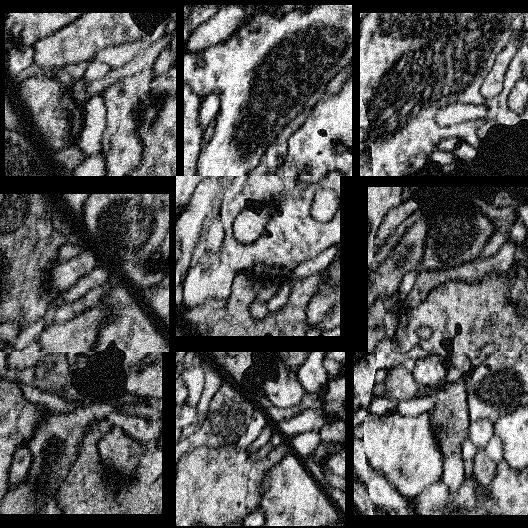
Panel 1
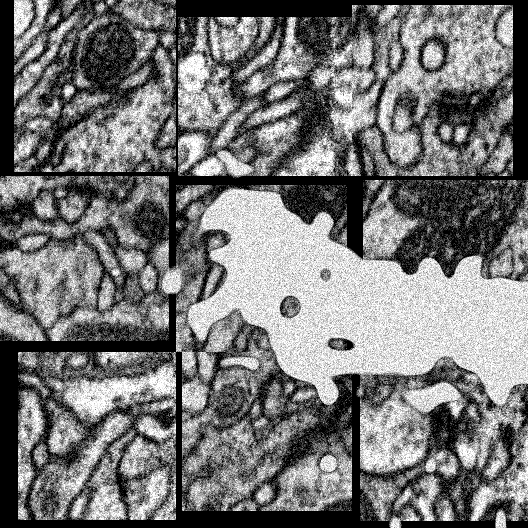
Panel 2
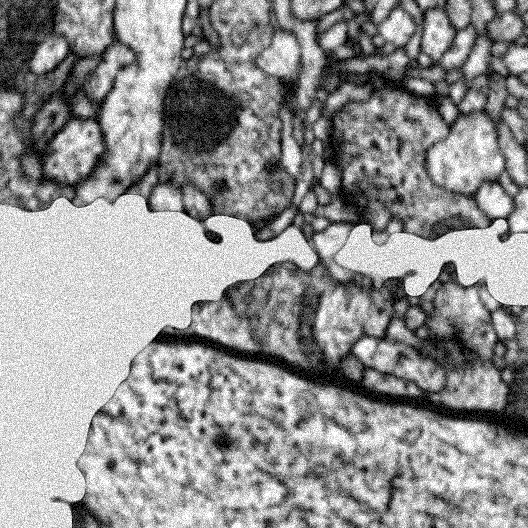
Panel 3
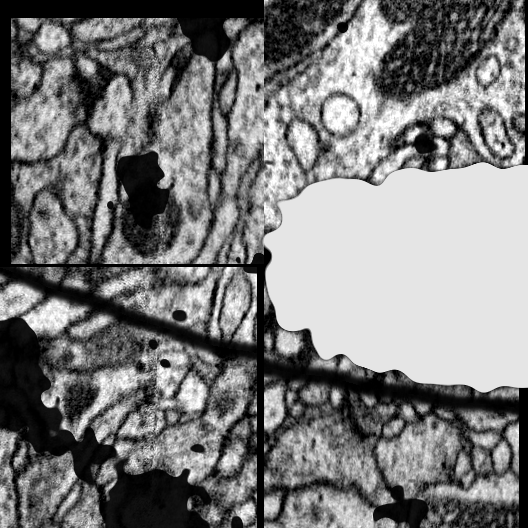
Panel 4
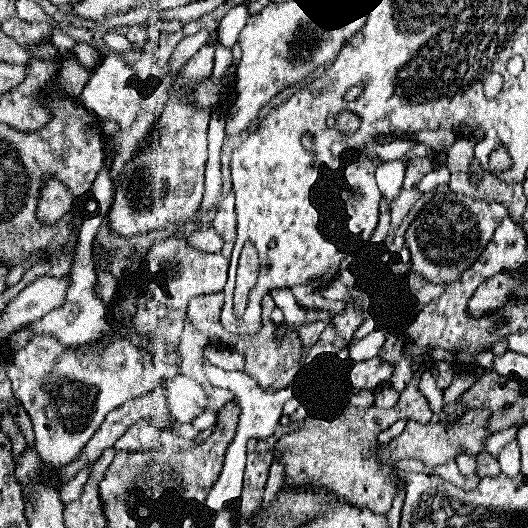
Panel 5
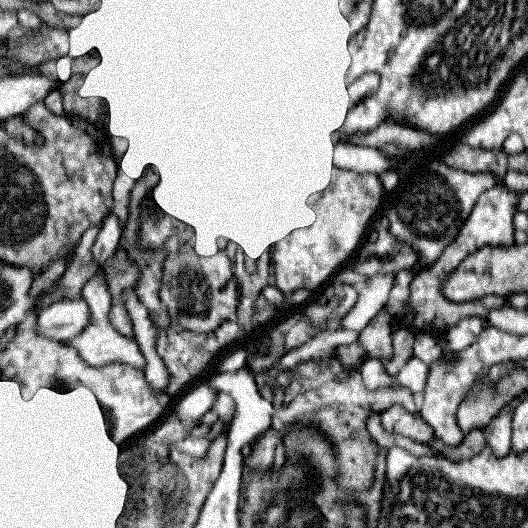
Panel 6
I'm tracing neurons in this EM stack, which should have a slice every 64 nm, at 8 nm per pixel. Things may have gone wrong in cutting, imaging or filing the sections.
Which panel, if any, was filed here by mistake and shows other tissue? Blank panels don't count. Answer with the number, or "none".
3

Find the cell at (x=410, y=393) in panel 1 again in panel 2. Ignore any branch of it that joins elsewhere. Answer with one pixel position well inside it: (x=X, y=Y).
(x=44, y=206)

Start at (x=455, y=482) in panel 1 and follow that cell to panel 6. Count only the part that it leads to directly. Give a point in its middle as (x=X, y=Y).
(x=451, y=377)

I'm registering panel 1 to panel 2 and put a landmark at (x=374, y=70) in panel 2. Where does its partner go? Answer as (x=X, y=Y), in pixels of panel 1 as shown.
(x=186, y=248)

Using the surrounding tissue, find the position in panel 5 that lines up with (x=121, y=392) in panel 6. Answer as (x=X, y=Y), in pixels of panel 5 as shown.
(x=103, y=367)

